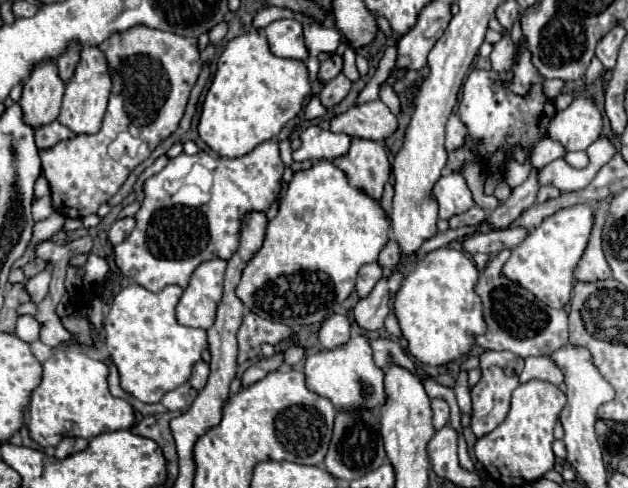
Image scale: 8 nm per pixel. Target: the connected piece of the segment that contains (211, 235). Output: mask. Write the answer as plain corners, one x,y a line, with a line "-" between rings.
267,141
257,145
251,153
227,159
227,157
211,157
205,151
195,155
181,153
175,159
149,177
143,183
145,199
141,209
137,211
135,219
137,225
133,233
119,245
115,245
115,263
125,277
131,277
141,287
157,293
163,287
175,283
185,287
189,283
191,273
209,259
229,259
239,245
239,215
243,211
267,211
273,203
275,195
281,189
281,175
283,175
283,161
279,157
279,145
275,141

